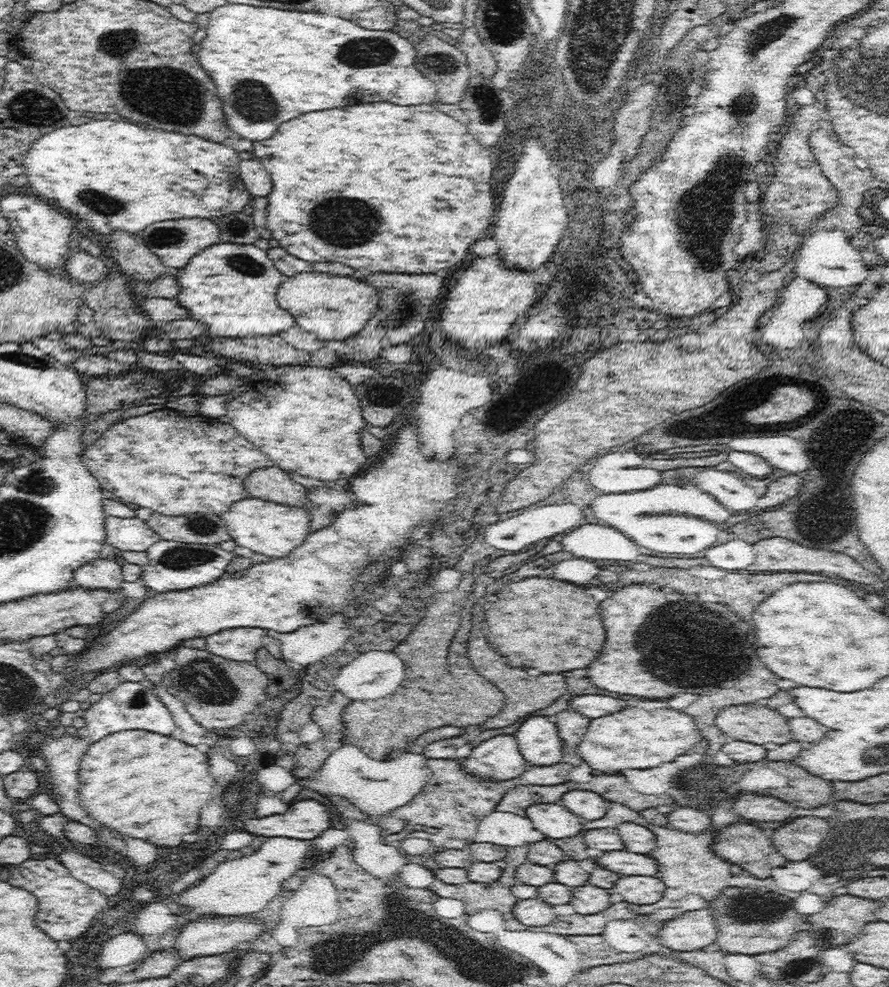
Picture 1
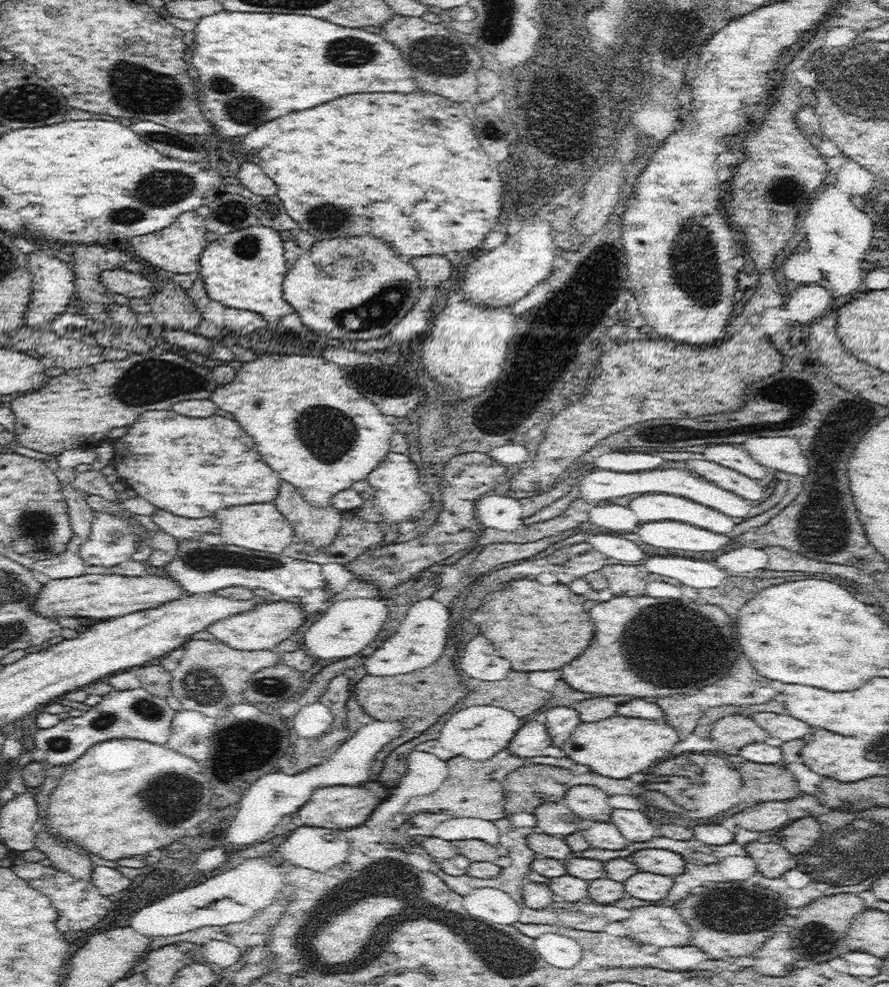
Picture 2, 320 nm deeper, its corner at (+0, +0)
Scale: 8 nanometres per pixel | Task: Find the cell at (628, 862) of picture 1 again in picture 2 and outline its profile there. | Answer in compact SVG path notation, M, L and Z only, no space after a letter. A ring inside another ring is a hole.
M644 848L634 852L629 859L633 860L640 872L652 872L671 877L685 872L684 858L670 850Z

